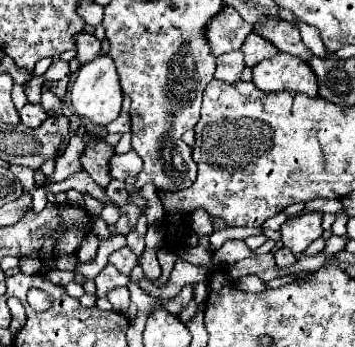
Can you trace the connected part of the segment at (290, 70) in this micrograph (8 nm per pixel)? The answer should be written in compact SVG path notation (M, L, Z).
M277 53L275 57L255 65L253 83L261 91L277 93L287 89L287 91L307 93L309 97L317 97L317 87L319 87L313 69L305 61L289 53Z

